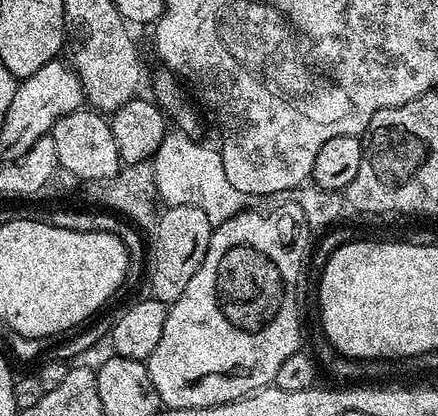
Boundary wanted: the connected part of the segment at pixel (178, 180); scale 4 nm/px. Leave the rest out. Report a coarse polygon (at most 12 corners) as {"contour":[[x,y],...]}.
{"contour":[[164,132],[150,161],[157,197],[198,206],[213,226],[250,197],[226,179],[219,147]]}

